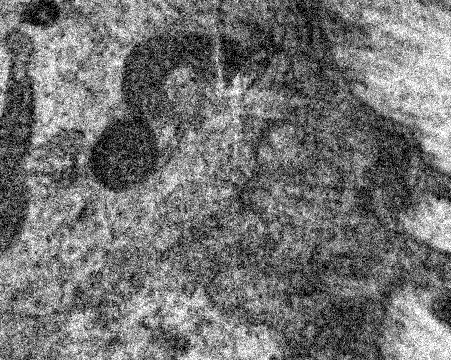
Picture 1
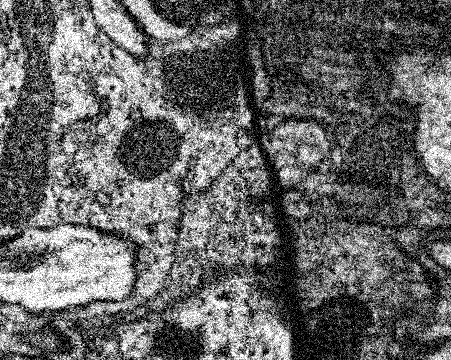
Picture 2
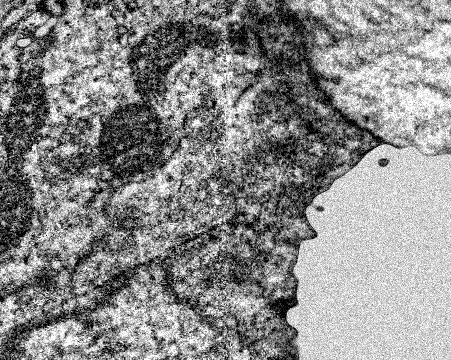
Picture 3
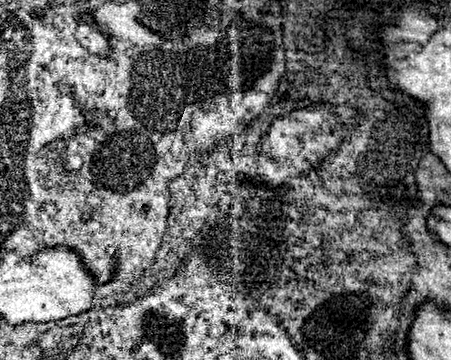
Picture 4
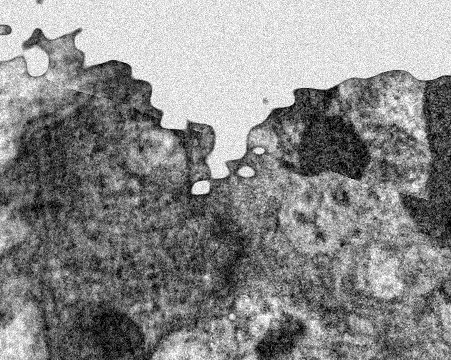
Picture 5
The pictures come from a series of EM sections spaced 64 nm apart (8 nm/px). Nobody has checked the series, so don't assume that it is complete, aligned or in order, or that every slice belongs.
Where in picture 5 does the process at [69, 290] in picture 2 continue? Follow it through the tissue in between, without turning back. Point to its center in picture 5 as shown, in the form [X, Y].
[382, 274]

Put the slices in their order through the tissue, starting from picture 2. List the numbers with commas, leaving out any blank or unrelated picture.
2, 4, 5, 1, 3

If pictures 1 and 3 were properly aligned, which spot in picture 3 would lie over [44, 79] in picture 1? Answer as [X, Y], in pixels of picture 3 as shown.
[52, 68]

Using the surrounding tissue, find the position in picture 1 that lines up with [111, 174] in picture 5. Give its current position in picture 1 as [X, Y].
[332, 168]

